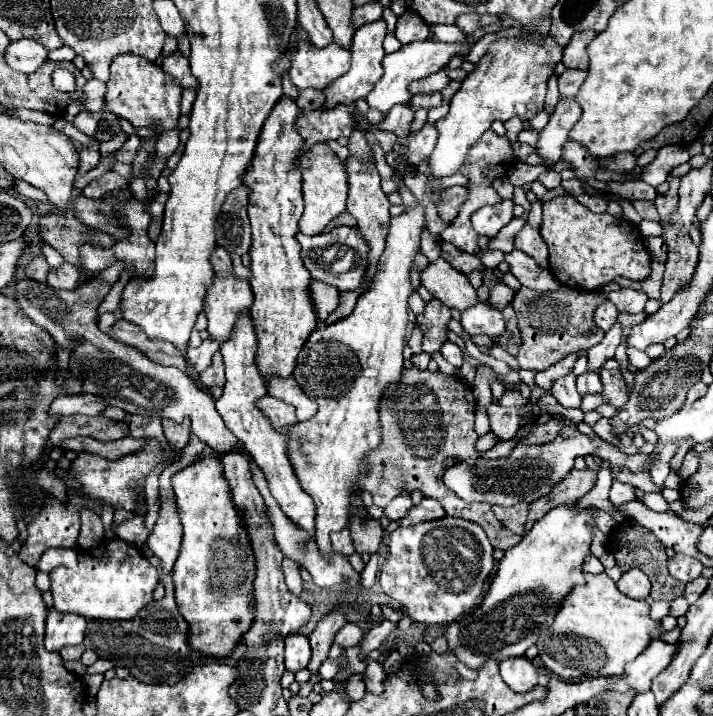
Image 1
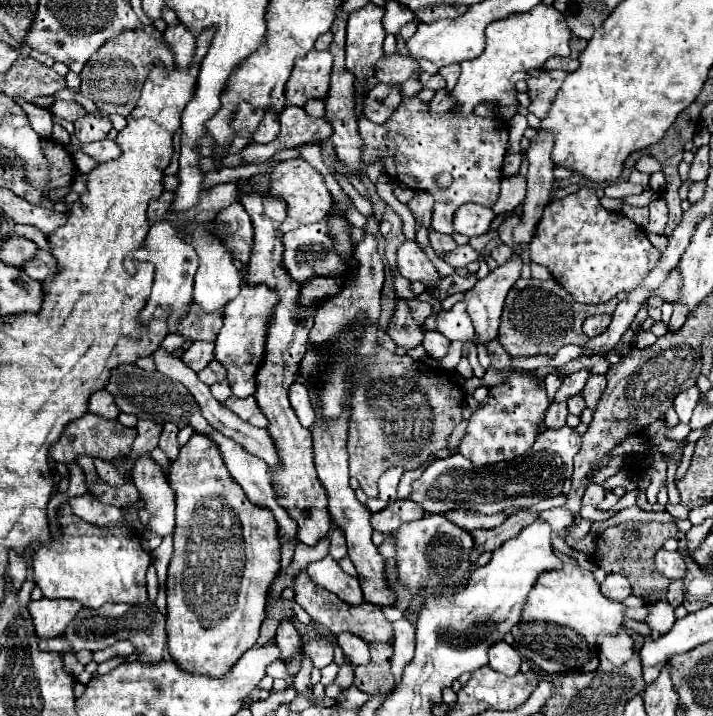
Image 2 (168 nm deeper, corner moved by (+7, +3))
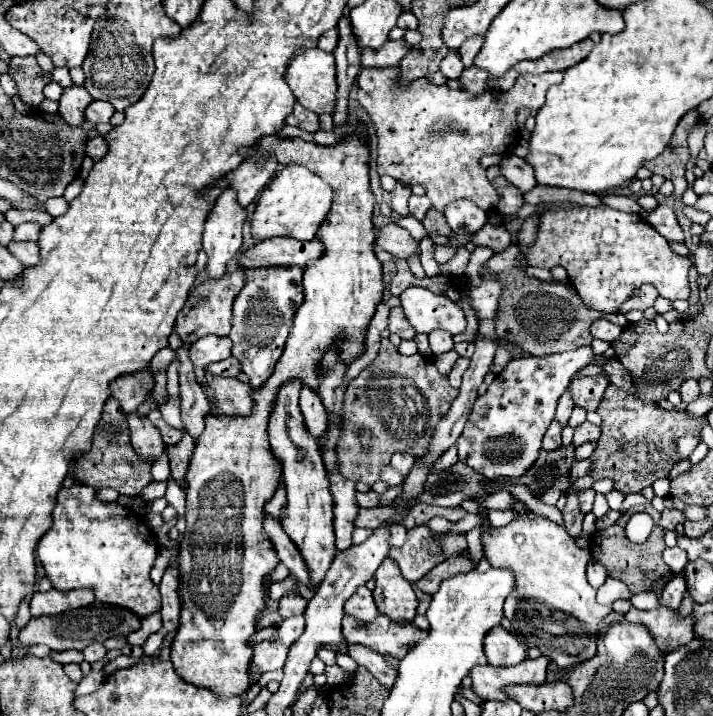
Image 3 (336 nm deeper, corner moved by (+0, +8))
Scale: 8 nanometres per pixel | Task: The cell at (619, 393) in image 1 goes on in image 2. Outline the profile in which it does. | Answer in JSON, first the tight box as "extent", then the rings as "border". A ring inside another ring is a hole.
{"extent":[582,375,606,411],"border":[[[602,375],[588,377],[588,381],[586,381],[584,389],[582,389],[582,397],[584,397],[588,409],[592,409],[592,411],[596,409],[598,401],[600,401],[600,395],[604,393],[604,389],[606,389],[606,377],[602,377]]]}

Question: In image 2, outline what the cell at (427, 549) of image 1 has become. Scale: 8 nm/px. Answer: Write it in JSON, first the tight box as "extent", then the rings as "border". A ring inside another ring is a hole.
{"extent":[396,515,472,589],"border":[[[428,515],[424,519],[402,525],[396,535],[396,565],[400,573],[400,585],[408,589],[460,589],[468,581],[472,567],[468,555],[472,551],[472,535],[458,525],[452,525],[440,515]]]}

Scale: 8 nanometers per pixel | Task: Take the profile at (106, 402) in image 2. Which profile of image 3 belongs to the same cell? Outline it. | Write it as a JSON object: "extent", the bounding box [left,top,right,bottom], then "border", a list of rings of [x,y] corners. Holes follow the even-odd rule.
{"extent":[109,370,153,414],"border":[[[149,370],[131,374],[131,376],[121,376],[119,380],[109,384],[111,396],[119,400],[121,408],[125,414],[133,414],[135,408],[147,398],[147,394],[153,390],[153,376]]]}

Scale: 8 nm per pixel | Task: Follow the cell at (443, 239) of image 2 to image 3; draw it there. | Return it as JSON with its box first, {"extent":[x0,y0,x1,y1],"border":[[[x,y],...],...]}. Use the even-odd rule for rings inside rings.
{"extent":[423,208,451,236],"border":[[[431,208],[423,220],[423,226],[429,234],[433,236],[451,236],[451,228],[449,224],[445,222],[445,216],[439,214],[435,208]]]}

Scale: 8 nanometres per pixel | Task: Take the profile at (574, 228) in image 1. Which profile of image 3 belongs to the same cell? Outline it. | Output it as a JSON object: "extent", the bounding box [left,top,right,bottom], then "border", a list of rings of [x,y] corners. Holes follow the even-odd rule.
{"extent":[529,204,691,312],"border":[[[605,204],[597,208],[577,206],[543,212],[537,240],[529,250],[529,264],[539,268],[563,266],[581,300],[589,308],[603,312],[617,312],[617,308],[631,296],[633,288],[643,284],[653,284],[659,296],[669,300],[687,300],[691,294],[691,260],[675,254],[667,240],[663,240],[663,236],[639,214],[619,212]]]}

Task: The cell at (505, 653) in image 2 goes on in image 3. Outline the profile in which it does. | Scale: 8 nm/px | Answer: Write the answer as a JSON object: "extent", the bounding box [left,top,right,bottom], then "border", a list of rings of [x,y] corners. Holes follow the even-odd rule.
{"extent":[485,626,527,666],"border":[[[503,626],[493,628],[487,634],[485,652],[491,666],[515,666],[527,658],[523,644]]]}

